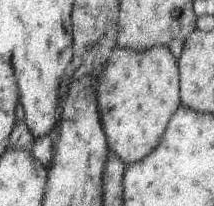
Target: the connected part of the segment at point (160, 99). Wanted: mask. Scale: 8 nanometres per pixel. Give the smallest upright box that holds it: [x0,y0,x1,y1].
[95,46,181,166]

